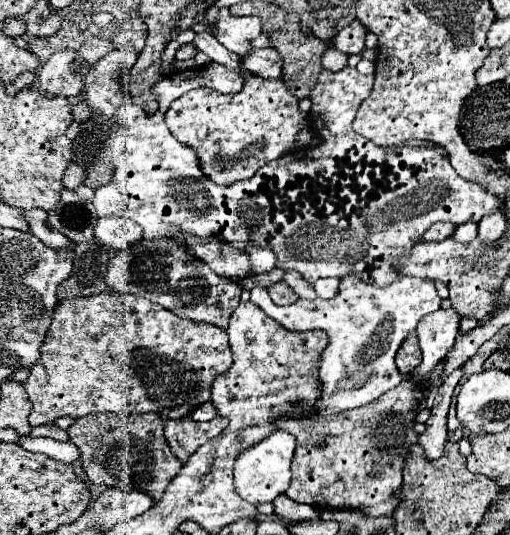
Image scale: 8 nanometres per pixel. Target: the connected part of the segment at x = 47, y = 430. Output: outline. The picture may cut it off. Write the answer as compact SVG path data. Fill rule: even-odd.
M39 425L39 427L33 427L31 431L31 437L51 437L51 439L57 439L57 441L67 441L67 431L59 429L57 425Z

